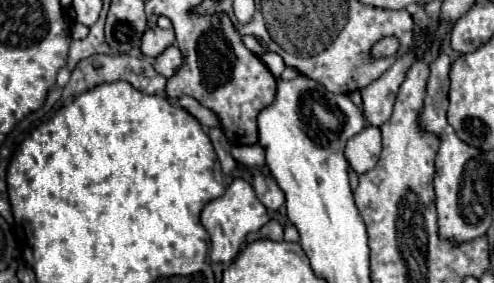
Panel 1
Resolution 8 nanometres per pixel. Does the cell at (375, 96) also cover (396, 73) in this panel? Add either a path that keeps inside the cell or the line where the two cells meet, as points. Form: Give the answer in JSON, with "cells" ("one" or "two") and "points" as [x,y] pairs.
{"cells":"one","points":[[381,82]]}

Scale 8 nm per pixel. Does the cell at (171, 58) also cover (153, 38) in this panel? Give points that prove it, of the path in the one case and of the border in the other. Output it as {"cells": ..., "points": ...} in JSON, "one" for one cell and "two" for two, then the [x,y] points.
{"cells":"two","points":[[152,60],[158,57],[158,55],[161,55],[164,52],[164,49],[171,47],[176,42]]}

